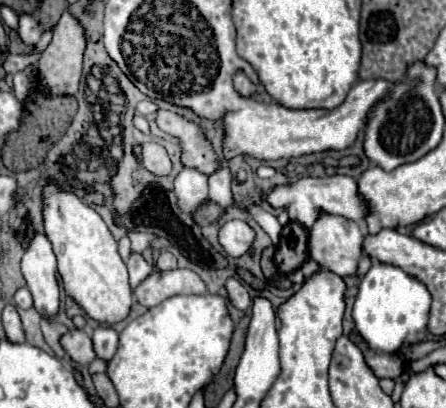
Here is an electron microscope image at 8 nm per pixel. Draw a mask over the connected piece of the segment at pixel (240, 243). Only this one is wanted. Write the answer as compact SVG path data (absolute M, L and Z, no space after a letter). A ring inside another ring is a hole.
M229 220L219 228L217 240L229 258L241 258L249 252L255 240L255 230L245 220Z

